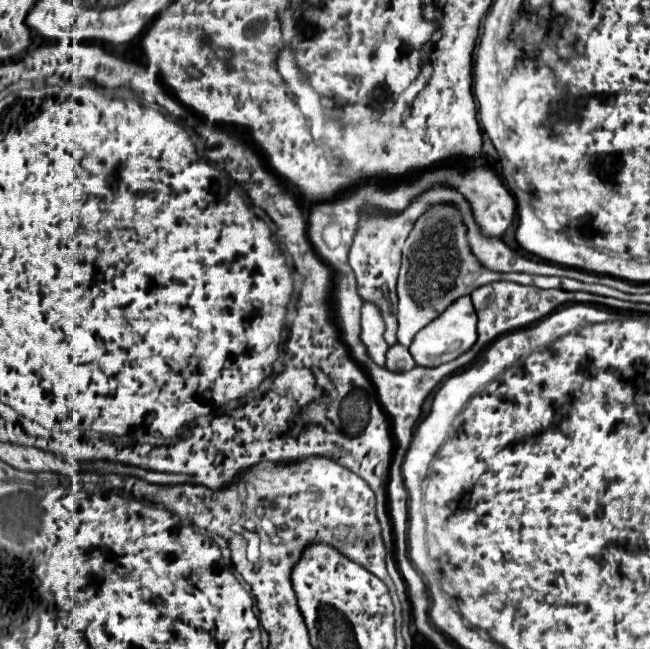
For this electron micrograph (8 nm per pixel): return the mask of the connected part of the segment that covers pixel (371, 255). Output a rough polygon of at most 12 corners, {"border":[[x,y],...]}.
{"border":[[436,184],[398,214],[376,212],[358,226],[350,266],[360,296],[376,302],[384,338],[396,344],[400,254],[432,202],[464,198]]}

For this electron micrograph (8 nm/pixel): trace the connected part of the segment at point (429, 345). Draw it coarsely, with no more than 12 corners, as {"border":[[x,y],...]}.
{"border":[[470,296],[416,334],[418,366],[446,364],[478,340]]}

